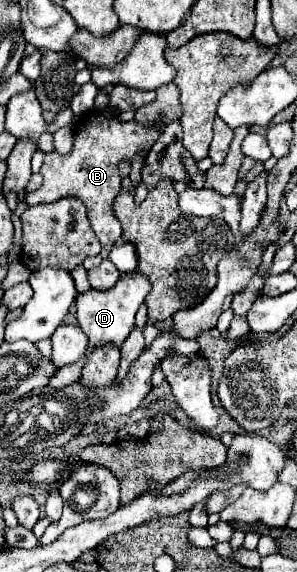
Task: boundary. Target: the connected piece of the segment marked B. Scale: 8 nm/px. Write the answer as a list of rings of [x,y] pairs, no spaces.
[[[91,113],[75,125],[75,143],[69,155],[47,153],[45,163],[41,167],[43,185],[25,195],[27,205],[39,203],[53,203],[63,197],[77,197],[87,207],[91,229],[95,231],[101,245],[111,245],[121,237],[119,219],[113,213],[113,201],[121,191],[121,175],[119,163],[133,161],[135,155],[147,155],[151,145],[163,133],[163,123],[153,123],[149,127],[139,125],[137,121],[119,121],[115,115],[109,113]]]

